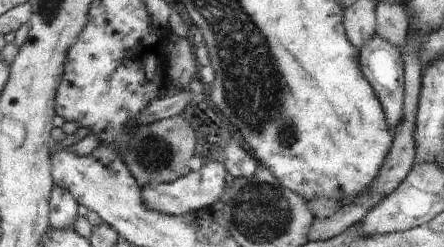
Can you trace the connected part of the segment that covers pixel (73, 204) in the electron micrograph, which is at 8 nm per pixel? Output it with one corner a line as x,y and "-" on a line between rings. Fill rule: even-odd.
56,187
51,200
51,227
55,231
76,230
78,211
80,203
65,188

